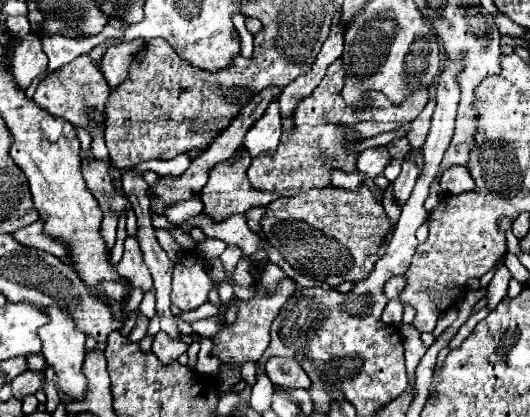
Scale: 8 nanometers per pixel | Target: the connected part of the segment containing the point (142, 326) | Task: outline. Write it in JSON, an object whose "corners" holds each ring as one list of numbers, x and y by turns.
{"corners":[[136,311,136,313,138,313,138,319,136,319,136,325,134,325,132,333,130,333,130,341,140,341,148,331,148,321,150,319,146,315,142,315,142,311]]}

